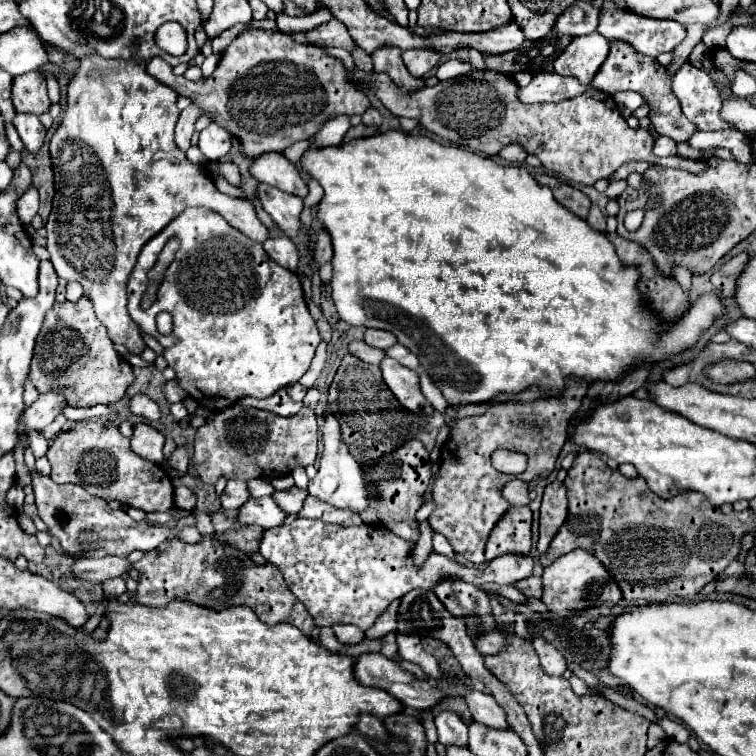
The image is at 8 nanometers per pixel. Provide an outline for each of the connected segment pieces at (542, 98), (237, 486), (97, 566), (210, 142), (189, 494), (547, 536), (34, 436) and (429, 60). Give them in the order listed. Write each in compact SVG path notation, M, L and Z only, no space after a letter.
M552 70L538 72L526 88L520 88L522 102L562 102L584 92L584 86L576 78L560 76Z
M228 480L222 496L220 496L220 504L222 508L226 510L236 510L240 508L246 500L250 498L248 494L248 488L246 488L246 482L240 482L240 480Z
M104 556L104 558L92 558L92 560L76 560L72 566L74 576L82 580L92 580L92 582L104 582L108 578L124 576L132 570L132 562L122 556Z
M214 122L208 124L202 132L200 132L200 138L198 138L198 148L200 152L208 158L208 160L218 160L222 156L226 156L230 152L230 146L232 146L232 136L216 126Z
M178 486L174 490L174 503L180 509L192 511L196 506L196 494L192 490L188 490L186 486Z
M552 482L544 490L542 508L540 508L540 540L538 540L538 552L544 554L560 530L560 526L568 518L568 498L566 498L566 486L564 482Z
M34 428L26 430L26 434L28 434L28 442L34 450L34 456L44 456L48 450L48 440L44 438L44 434L40 430L34 430Z
M416 48L416 50L404 50L402 60L412 76L422 78L440 62L440 54L430 48Z

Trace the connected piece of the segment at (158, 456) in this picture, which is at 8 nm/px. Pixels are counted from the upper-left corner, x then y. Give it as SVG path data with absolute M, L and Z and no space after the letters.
M138 422L134 424L134 434L132 434L132 450L156 464L162 464L164 454L162 454L162 446L164 446L164 436L160 430L156 430L152 424L146 422Z

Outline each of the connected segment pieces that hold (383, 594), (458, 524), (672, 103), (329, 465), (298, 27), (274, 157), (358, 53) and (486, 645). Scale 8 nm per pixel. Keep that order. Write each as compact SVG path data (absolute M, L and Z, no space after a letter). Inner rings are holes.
M296 518L292 524L282 524L264 532L260 554L276 564L292 590L292 594L306 606L316 620L316 626L332 626L334 622L354 624L368 630L376 618L396 598L402 598L414 588L432 588L444 574L462 578L470 584L498 582L514 584L532 576L534 560L526 554L502 554L486 564L486 568L466 568L432 552L422 568L412 564L412 542L404 542L390 530L378 524L362 524L344 528L324 520Z
M564 378L566 388L558 396L542 396L536 390L534 400L512 400L492 406L488 412L480 416L466 416L458 418L454 428L450 430L450 438L442 446L440 470L434 480L434 502L436 510L430 514L428 524L434 532L440 532L448 538L452 550L474 564L482 564L484 560L484 544L492 526L498 522L500 514L508 510L508 502L502 498L500 488L512 480L510 474L498 472L492 462L490 454L496 448L522 452L528 456L528 468L518 474L516 478L532 484L538 478L546 478L556 464L560 448L566 442L566 428L568 420L580 408L590 382L586 378ZM520 422L524 424L538 424L542 428L540 434L522 430Z
M616 40L616 42L610 42L608 58L600 66L592 86L598 90L604 90L608 94L620 92L620 90L638 92L650 106L650 122L652 122L654 130L660 136L668 136L674 140L686 140L696 132L696 126L692 126L688 122L688 118L682 114L680 102L676 100L676 94L672 92L672 80L674 80L674 74L668 72L666 66L658 64L658 60L648 60L648 58L644 58L644 54L636 52L628 42Z
M328 408L324 410L324 416L326 416L326 422L324 422L324 428L322 428L324 452L322 452L318 474L308 484L308 494L320 498L322 502L328 502L334 508L350 508L352 512L362 514L370 504L368 504L368 494L366 494L366 486L364 486L360 466L348 454L348 448L340 442L340 426L338 426L336 418L332 416L332 412Z
M320 10L316 14L310 14L310 16L304 16L304 18L288 18L286 14L278 14L276 16L276 26L278 26L278 32L284 32L284 34L296 34L296 32L304 32L304 30L310 30L312 26L318 26L318 24L324 24L332 18L332 14L328 10Z
M264 152L264 154L256 156L254 162L250 164L250 174L258 182L276 186L276 188L296 194L300 198L304 198L308 194L306 182L302 180L298 168L292 162L288 162L280 152Z
M356 46L350 54L352 54L354 64L356 64L358 70L364 70L364 72L370 72L372 70L372 60L370 60L370 56L364 50L360 50L360 46Z
M492 630L492 634L484 634L480 642L476 642L476 648L480 654L498 654L506 648L506 634L502 630Z

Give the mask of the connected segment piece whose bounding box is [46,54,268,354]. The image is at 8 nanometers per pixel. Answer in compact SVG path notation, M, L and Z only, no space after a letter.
M88 54L78 60L78 70L70 78L66 90L66 108L62 110L62 122L50 138L50 160L54 170L54 202L46 222L48 252L54 270L64 280L76 280L84 286L84 294L92 300L94 312L108 328L108 336L114 344L124 344L132 354L144 350L140 328L132 322L126 310L126 282L132 272L142 246L156 236L166 224L170 224L182 210L190 206L202 206L218 212L230 226L246 234L254 242L268 238L266 226L258 220L252 202L222 194L214 182L202 172L202 166L194 166L186 160L184 152L174 144L174 128L178 122L178 94L152 78L144 70L144 62L124 58L102 58L100 54Z

